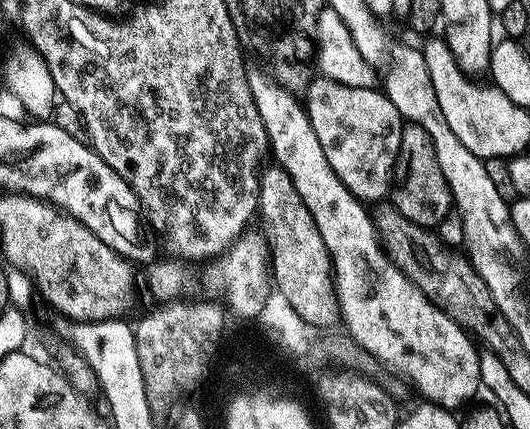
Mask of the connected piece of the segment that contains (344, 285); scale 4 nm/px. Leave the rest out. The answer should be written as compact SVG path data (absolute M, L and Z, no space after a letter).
M253 72L248 78L254 104L266 128L270 155L290 176L330 254L340 317L352 341L374 359L387 362L411 378L430 403L457 410L481 386L480 351L475 348L474 339L388 262L375 231L374 219L364 203L352 196L329 167L300 99L266 73Z

